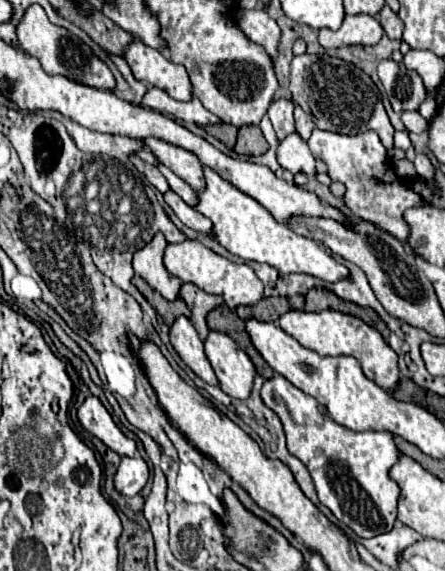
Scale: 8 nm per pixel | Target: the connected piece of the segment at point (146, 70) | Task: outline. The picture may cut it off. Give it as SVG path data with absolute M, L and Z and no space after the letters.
M135 40L129 44L125 60L137 80L165 90L175 100L189 102L193 98L193 88L187 70L171 62L159 50L149 48L143 42Z

